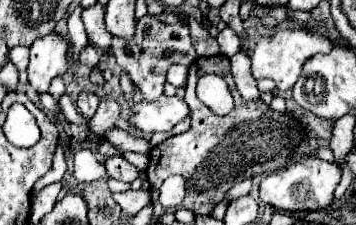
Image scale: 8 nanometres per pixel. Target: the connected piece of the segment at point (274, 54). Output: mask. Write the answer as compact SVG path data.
M282 29L270 37L262 37L258 43L258 55L250 55L252 61L252 77L254 79L274 79L278 91L292 89L296 79L300 77L302 65L308 57L330 51L334 39L326 33L326 29Z

